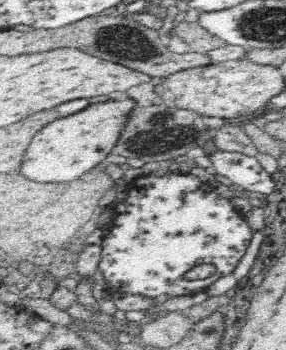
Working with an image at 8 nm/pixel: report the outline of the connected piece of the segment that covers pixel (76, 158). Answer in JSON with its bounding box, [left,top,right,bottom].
[19,98,138,183]

